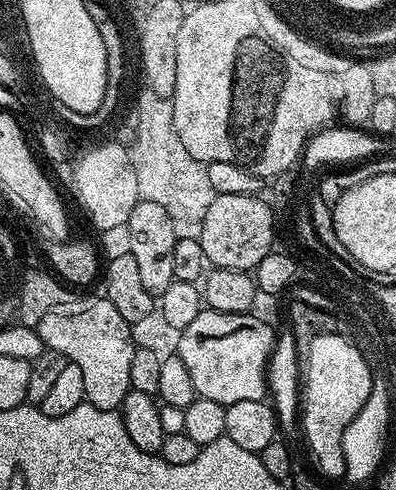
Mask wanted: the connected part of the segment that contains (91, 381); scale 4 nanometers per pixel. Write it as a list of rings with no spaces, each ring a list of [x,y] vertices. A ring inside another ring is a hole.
[[[104,295],[98,297],[82,297],[68,303],[56,303],[51,309],[37,318],[36,328],[43,346],[52,351],[60,351],[67,361],[76,363],[84,374],[84,391],[86,401],[101,409],[117,410],[122,400],[130,392],[130,372],[132,371],[132,355],[136,348],[136,342],[130,338],[131,322],[126,321],[112,307],[112,303]]]

